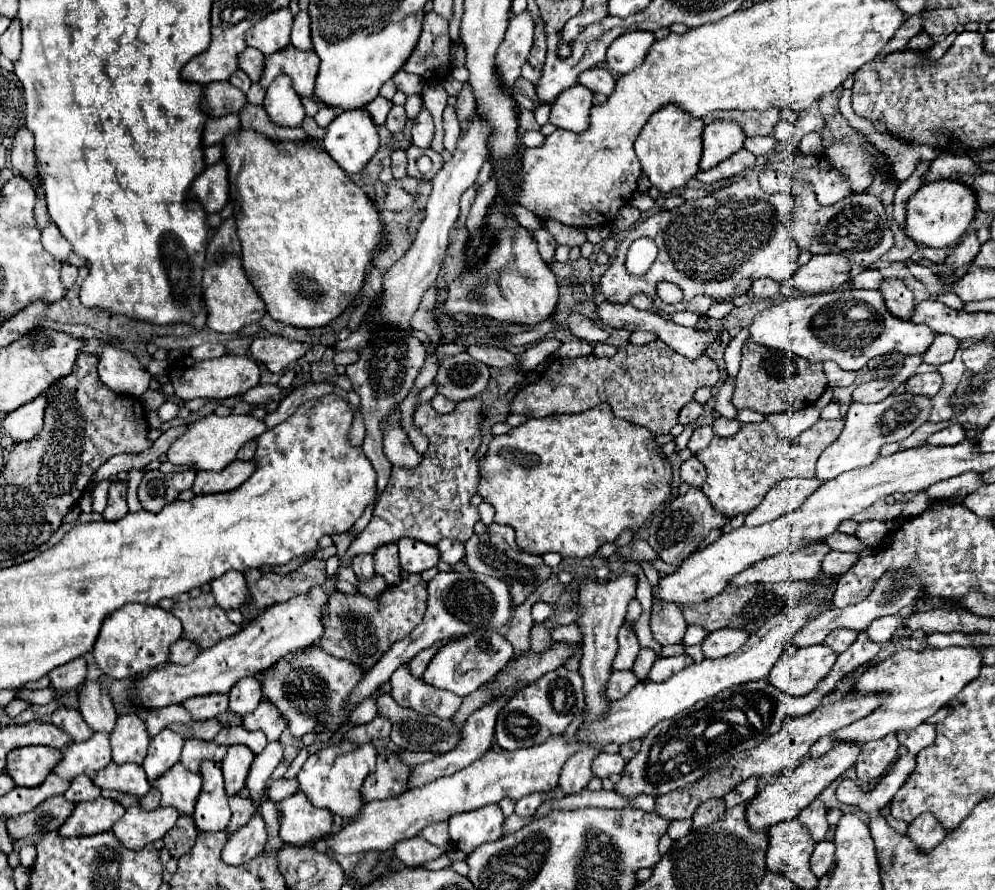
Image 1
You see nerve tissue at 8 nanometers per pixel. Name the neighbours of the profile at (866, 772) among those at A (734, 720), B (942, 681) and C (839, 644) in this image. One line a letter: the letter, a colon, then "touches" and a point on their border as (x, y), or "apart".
A: apart
B: touches (879, 738)
C: apart

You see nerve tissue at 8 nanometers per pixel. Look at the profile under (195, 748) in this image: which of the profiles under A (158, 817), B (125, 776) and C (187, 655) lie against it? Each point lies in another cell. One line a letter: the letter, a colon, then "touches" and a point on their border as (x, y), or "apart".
A: apart
B: apart
C: apart

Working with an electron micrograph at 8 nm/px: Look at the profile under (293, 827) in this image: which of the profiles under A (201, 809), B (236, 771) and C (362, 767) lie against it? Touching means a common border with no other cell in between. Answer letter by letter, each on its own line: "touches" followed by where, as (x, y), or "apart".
A: apart
B: apart
C: touches (313, 804)

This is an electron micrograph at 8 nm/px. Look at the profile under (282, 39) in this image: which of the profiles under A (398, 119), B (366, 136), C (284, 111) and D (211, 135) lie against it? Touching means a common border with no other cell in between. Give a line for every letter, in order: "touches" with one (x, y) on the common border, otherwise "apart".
A: apart
B: apart
C: apart
D: apart

